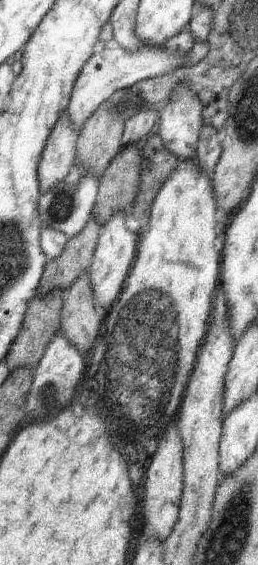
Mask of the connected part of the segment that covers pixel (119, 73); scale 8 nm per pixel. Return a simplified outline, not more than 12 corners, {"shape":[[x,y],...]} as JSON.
{"shape":[[165,46],[95,50],[67,115],[79,133],[111,95],[189,65]]}

